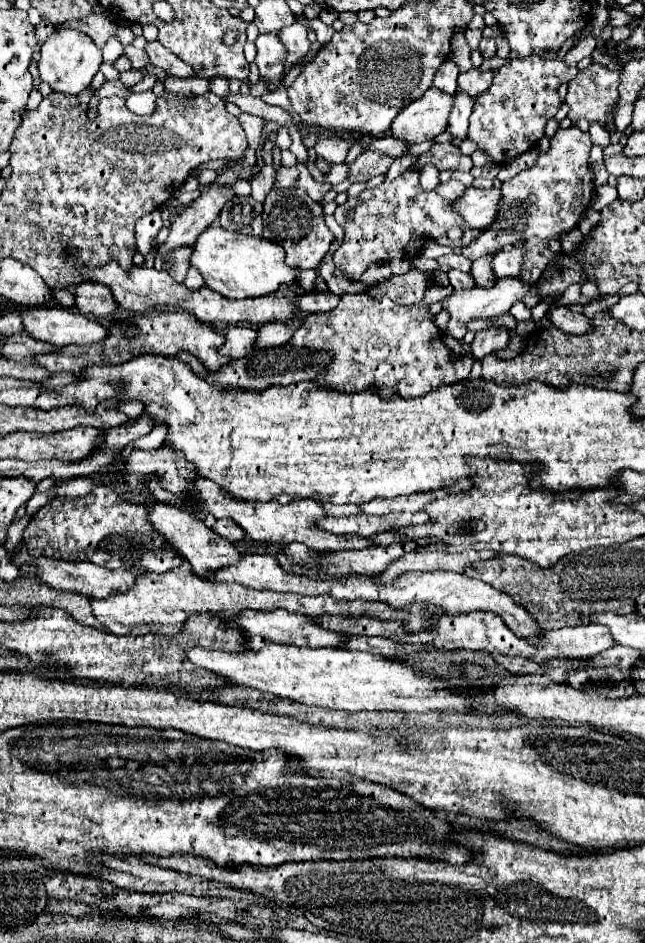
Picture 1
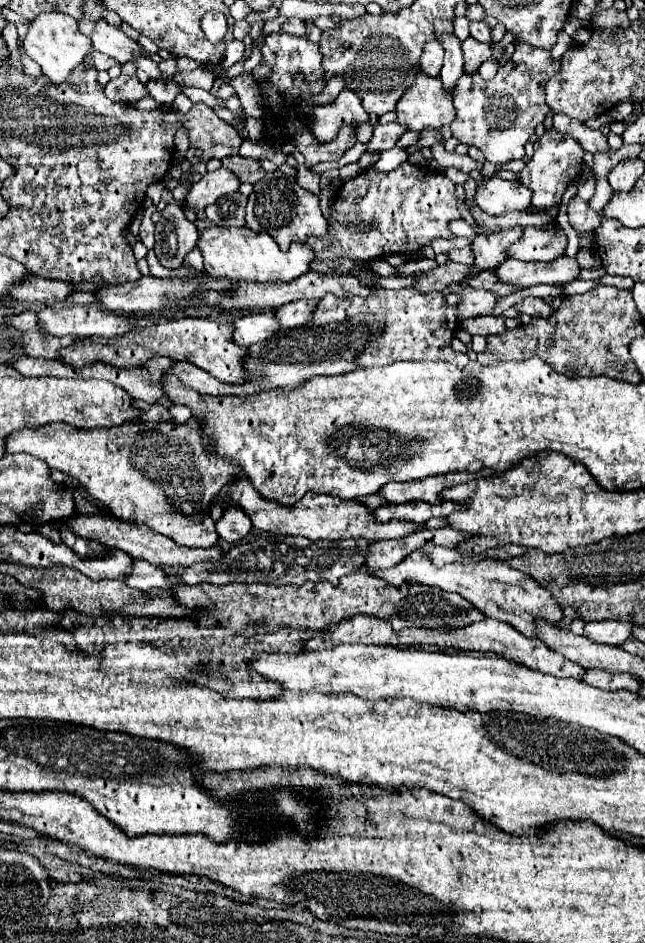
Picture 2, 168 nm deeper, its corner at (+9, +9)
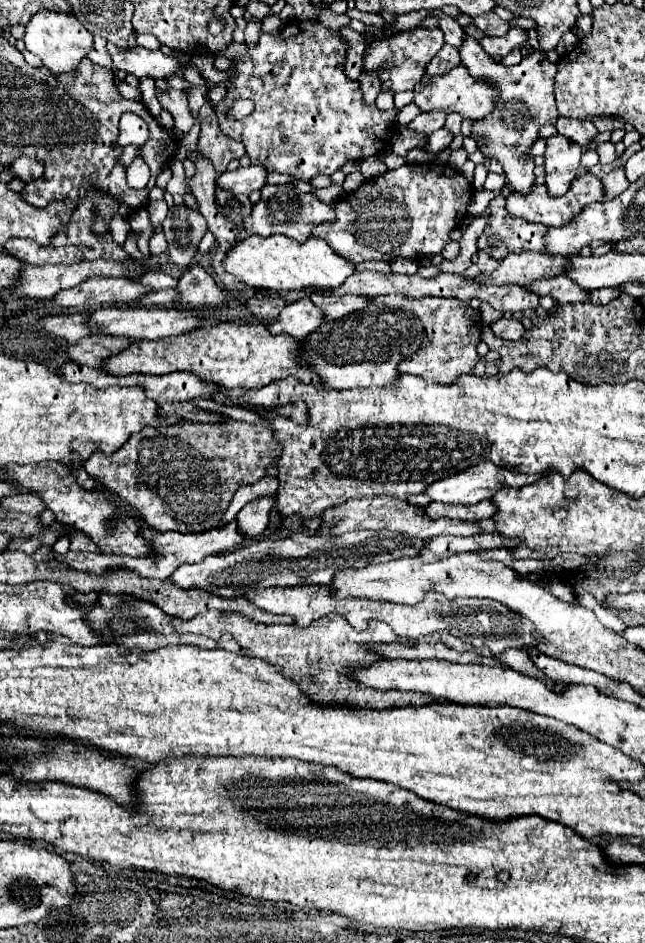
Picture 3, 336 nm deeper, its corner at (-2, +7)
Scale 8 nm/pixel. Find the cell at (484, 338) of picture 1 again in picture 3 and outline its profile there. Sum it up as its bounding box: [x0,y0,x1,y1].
[490,319,526,339]

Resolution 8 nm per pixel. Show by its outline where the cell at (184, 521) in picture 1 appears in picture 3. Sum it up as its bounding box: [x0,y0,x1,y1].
[80,415,280,533]

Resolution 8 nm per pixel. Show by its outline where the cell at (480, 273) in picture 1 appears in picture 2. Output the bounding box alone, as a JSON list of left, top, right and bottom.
[471,227,523,269]

